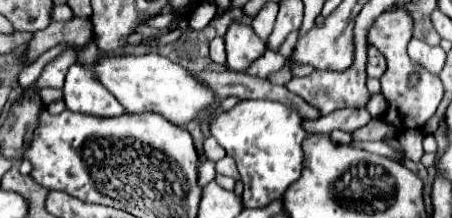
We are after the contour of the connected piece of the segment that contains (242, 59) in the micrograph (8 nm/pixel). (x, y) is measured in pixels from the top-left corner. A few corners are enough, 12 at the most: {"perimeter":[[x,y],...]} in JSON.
{"perimeter":[[231,21],[225,33],[229,71],[265,51],[253,27]]}

